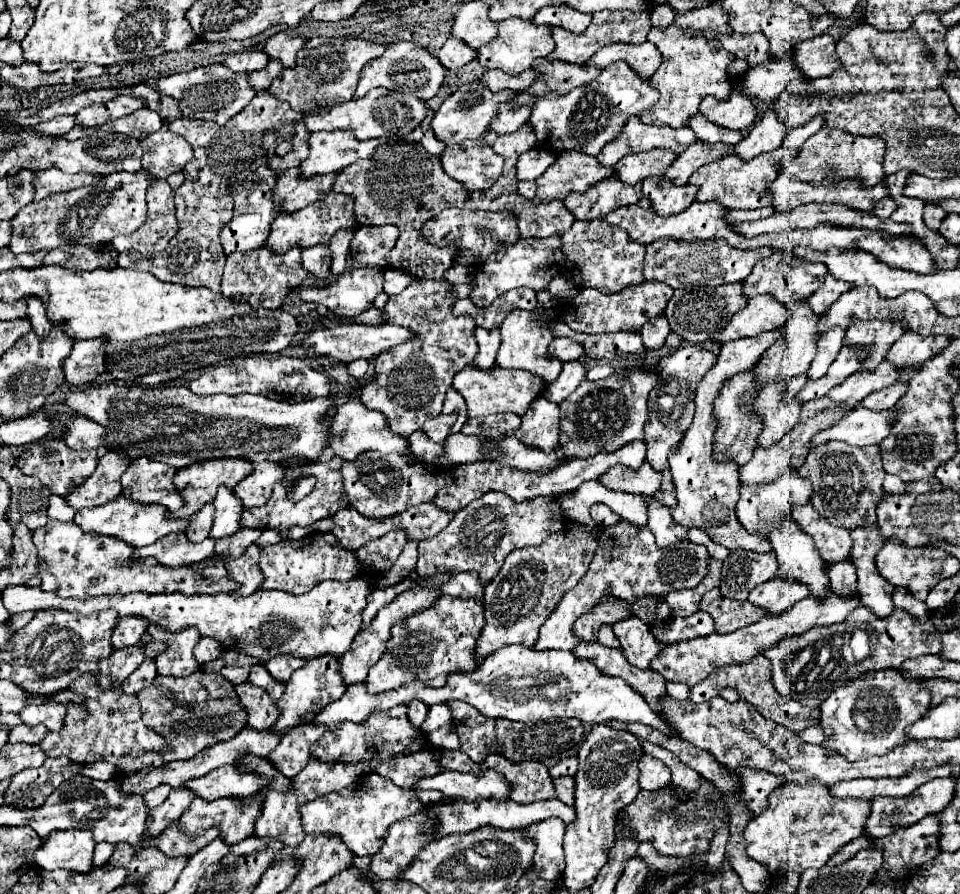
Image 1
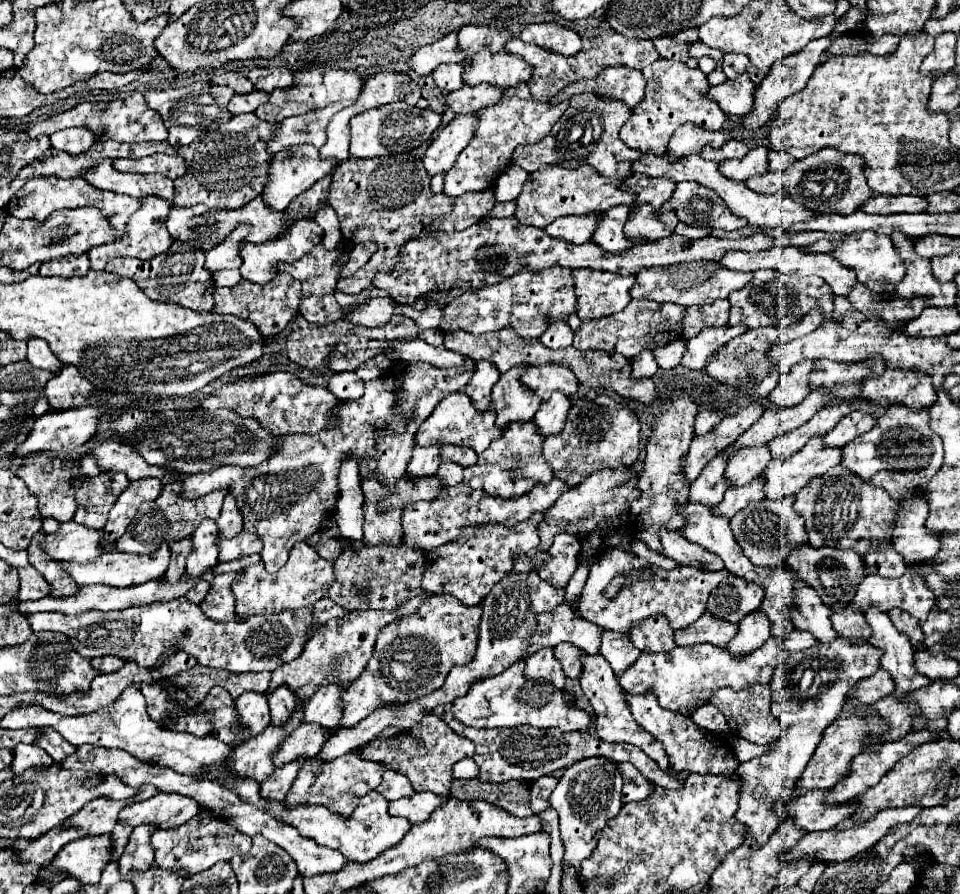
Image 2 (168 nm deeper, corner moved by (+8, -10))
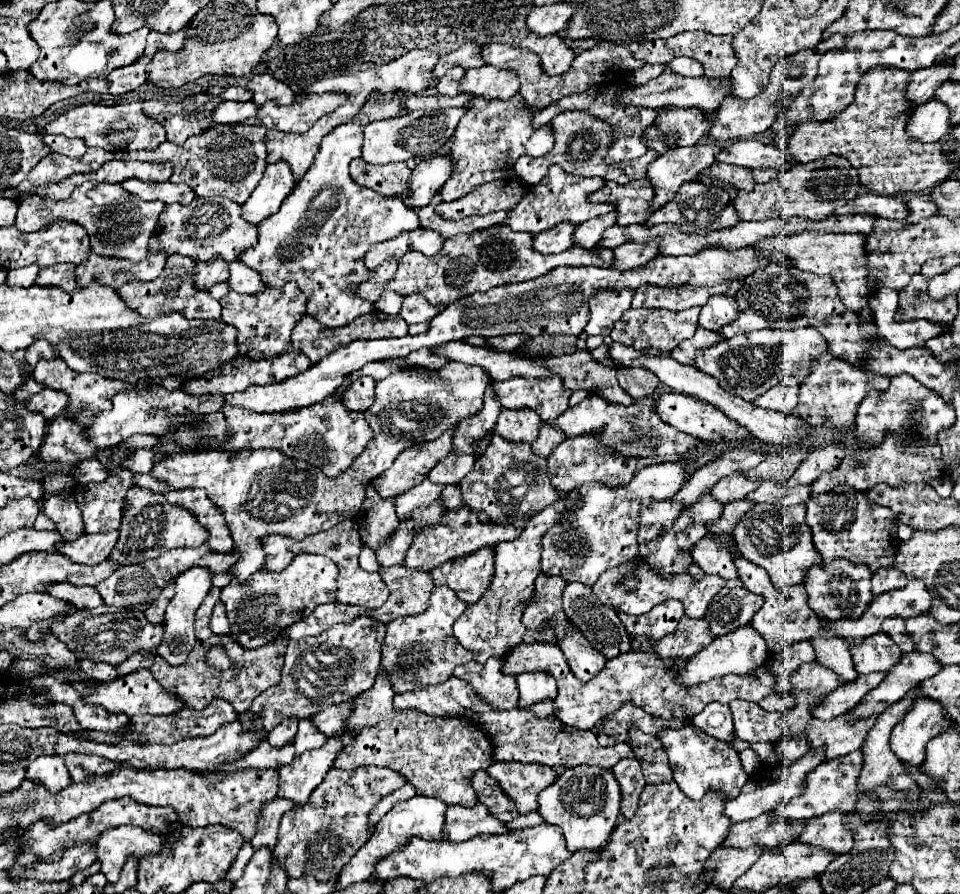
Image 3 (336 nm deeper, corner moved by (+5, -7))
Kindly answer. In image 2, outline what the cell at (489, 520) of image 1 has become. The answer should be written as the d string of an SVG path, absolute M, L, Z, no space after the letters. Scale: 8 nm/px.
M534 513L530 521L514 525L514 529L506 529L504 525L486 525L486 529L478 529L474 537L462 537L462 541L452 541L450 545L442 545L442 549L432 549L426 555L422 589L426 593L454 595L458 601L462 601L462 605L468 607L480 605L494 583L498 583L512 569L514 557L518 557L518 553L528 553L530 549L536 549L540 545L538 521L542 521L542 515Z

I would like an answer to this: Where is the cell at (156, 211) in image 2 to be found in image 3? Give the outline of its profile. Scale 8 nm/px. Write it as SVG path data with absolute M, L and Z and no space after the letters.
M153 250L147 252L145 262L129 262L127 258L101 258L99 254L89 252L87 262L81 262L81 266L75 268L75 276L77 284L99 278L105 284L119 288L129 280L155 280L165 262L165 254L153 254Z

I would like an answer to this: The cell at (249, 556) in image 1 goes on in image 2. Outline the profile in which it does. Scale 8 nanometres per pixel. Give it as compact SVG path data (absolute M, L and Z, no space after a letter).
M222 573L216 575L214 581L210 583L210 591L206 599L200 603L200 609L206 613L208 619L218 621L218 623L228 623L234 621L234 595L230 593L230 581L234 581L238 573Z

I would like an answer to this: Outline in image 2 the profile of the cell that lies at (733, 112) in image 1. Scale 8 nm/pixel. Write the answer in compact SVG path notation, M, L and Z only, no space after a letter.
M682 125L682 129L678 129L670 143L668 143L668 157L670 161L678 161L682 157L688 155L698 155L702 153L702 149L706 145L718 149L726 143L726 139L730 137L728 131L714 131L714 133L706 133L704 129L694 129L694 125Z

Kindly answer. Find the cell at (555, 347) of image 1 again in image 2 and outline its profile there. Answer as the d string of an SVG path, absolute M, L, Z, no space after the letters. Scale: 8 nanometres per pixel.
M544 365L540 369L526 369L520 381L542 401L548 401L554 391L562 391L566 397L574 397L578 391L578 379L570 373L570 369L562 369L562 365Z

